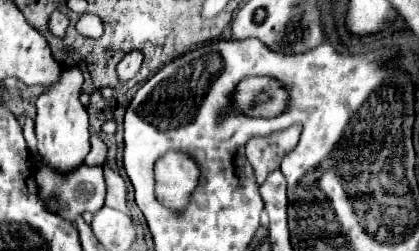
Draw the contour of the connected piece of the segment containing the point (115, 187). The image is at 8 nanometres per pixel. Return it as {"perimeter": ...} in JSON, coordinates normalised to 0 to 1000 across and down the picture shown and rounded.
{"perimeter":[[[255,653],[246,661],[251,677],[251,717],[255,717],[255,797],[251,813],[274,829],[274,837],[289,837],[289,845],[303,845],[303,741],[294,725],[294,709],[270,685]]]}

